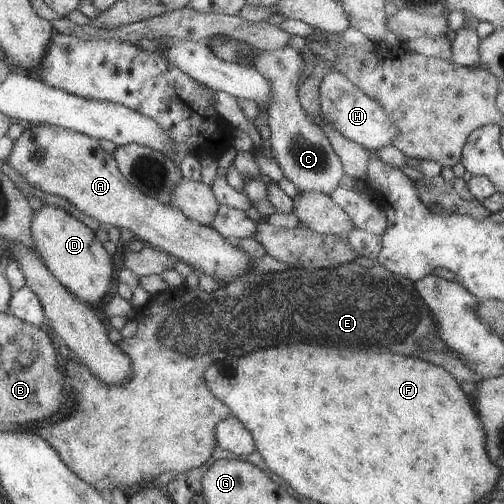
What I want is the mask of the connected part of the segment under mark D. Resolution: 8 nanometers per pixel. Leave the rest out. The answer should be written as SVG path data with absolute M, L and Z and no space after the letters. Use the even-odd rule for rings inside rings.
M45 204L35 211L31 226L34 228L36 249L47 268L50 268L59 282L65 284L79 300L87 302L96 311L99 310L107 294L107 288L111 288L109 280L113 268L109 254L103 250L93 231L64 208Z

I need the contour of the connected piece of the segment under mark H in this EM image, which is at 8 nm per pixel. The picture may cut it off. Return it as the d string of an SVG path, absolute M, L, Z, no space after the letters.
M327 72L323 76L316 99L322 118L341 136L364 146L367 150L375 151L381 146L387 146L399 134L395 124L387 118L385 110L375 100L365 96L340 72Z

